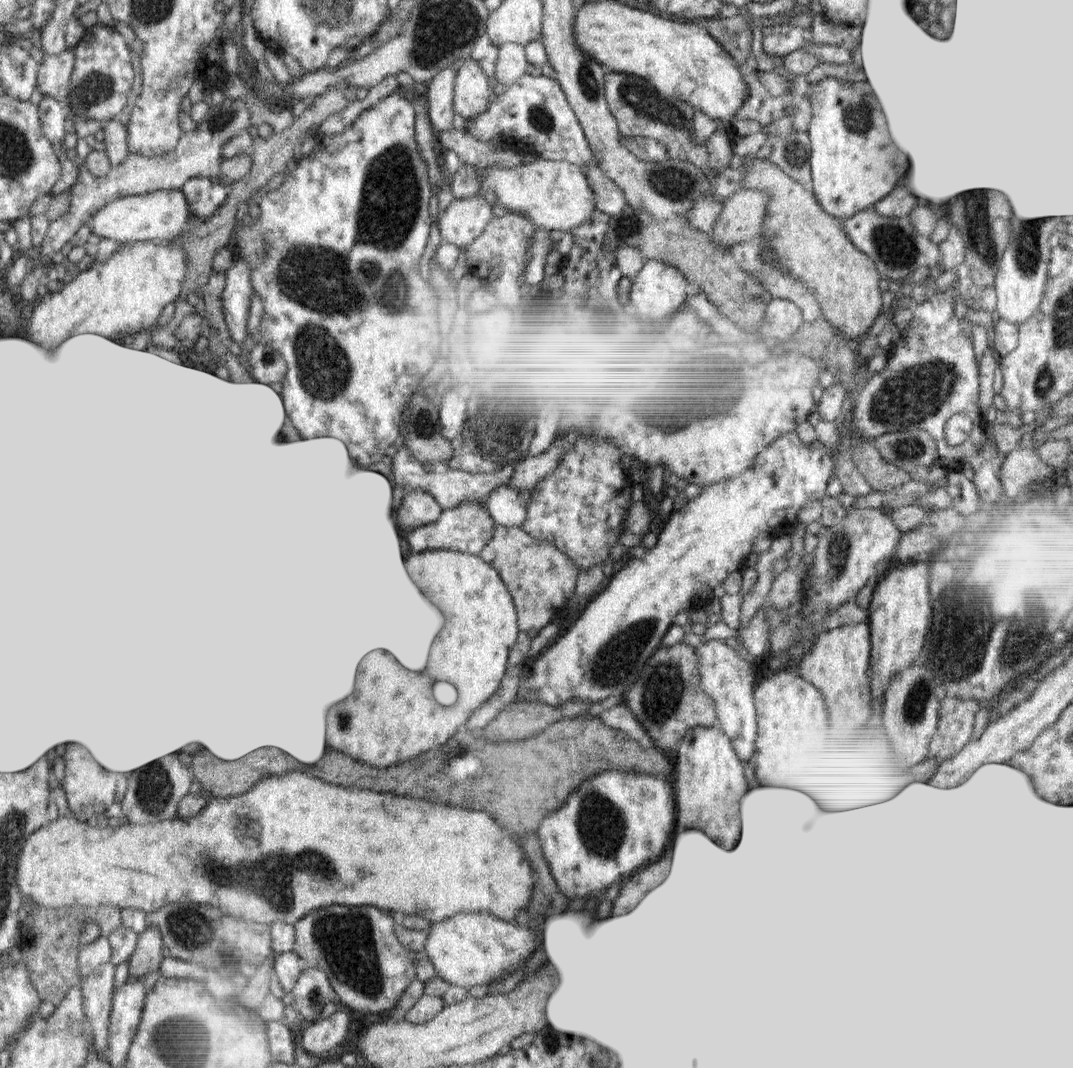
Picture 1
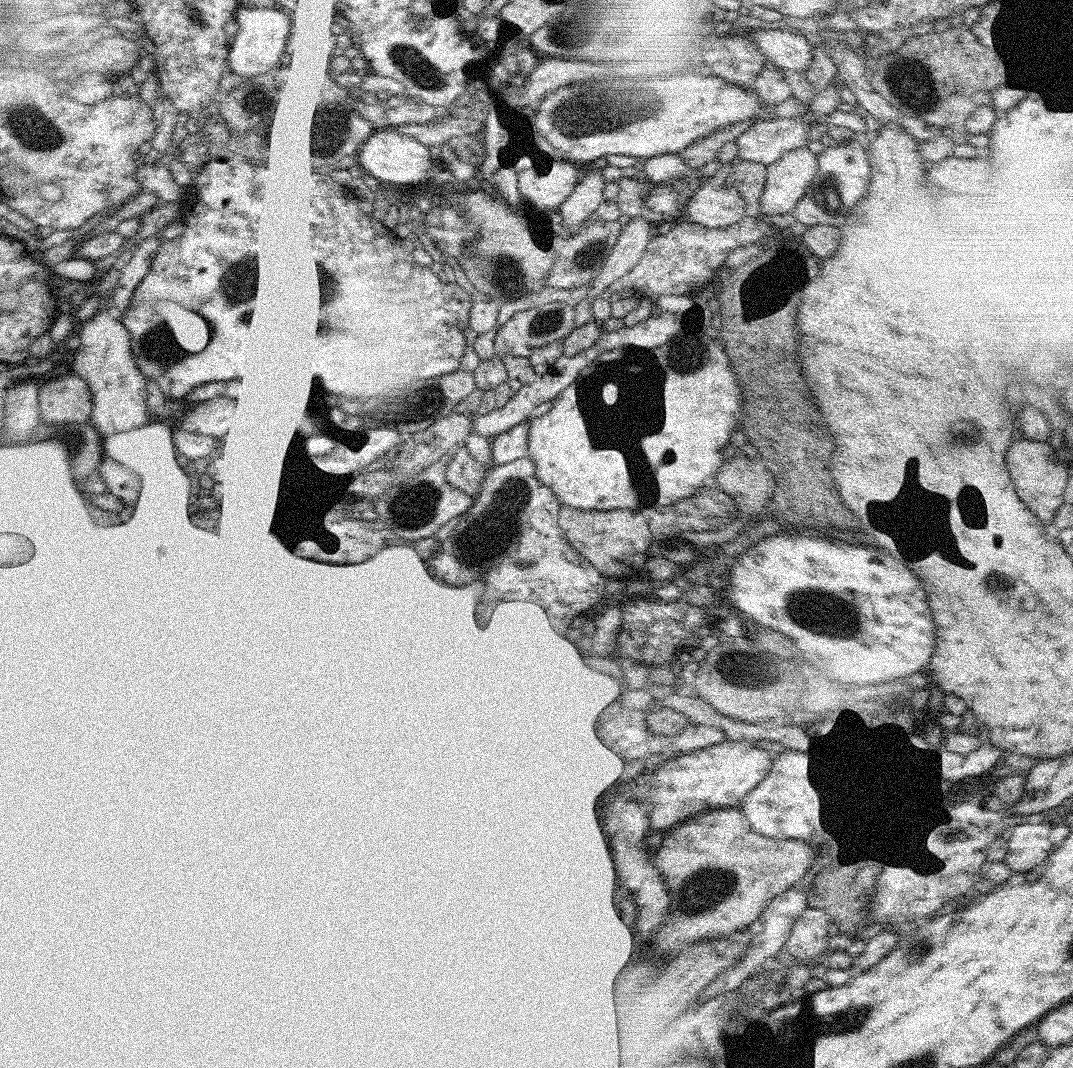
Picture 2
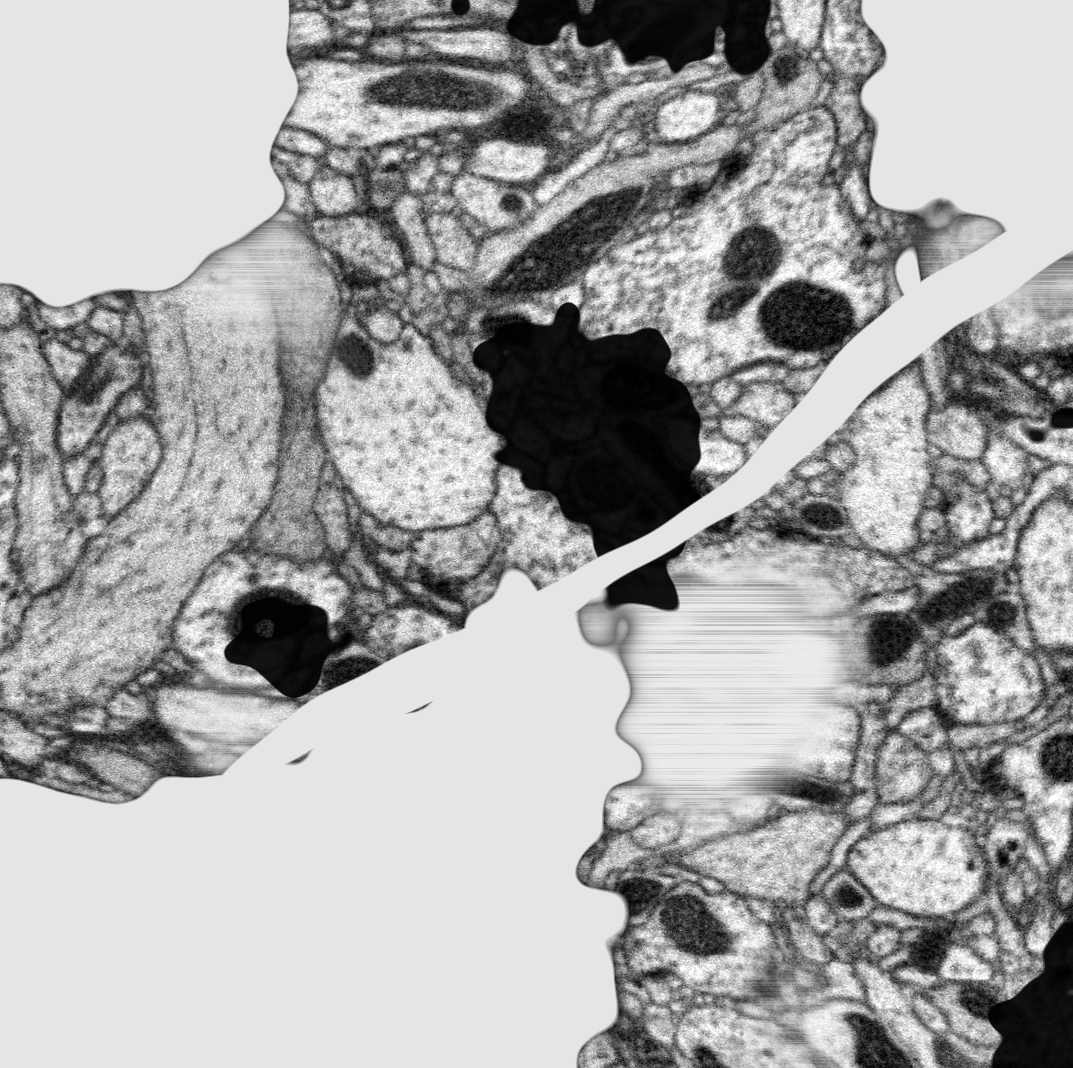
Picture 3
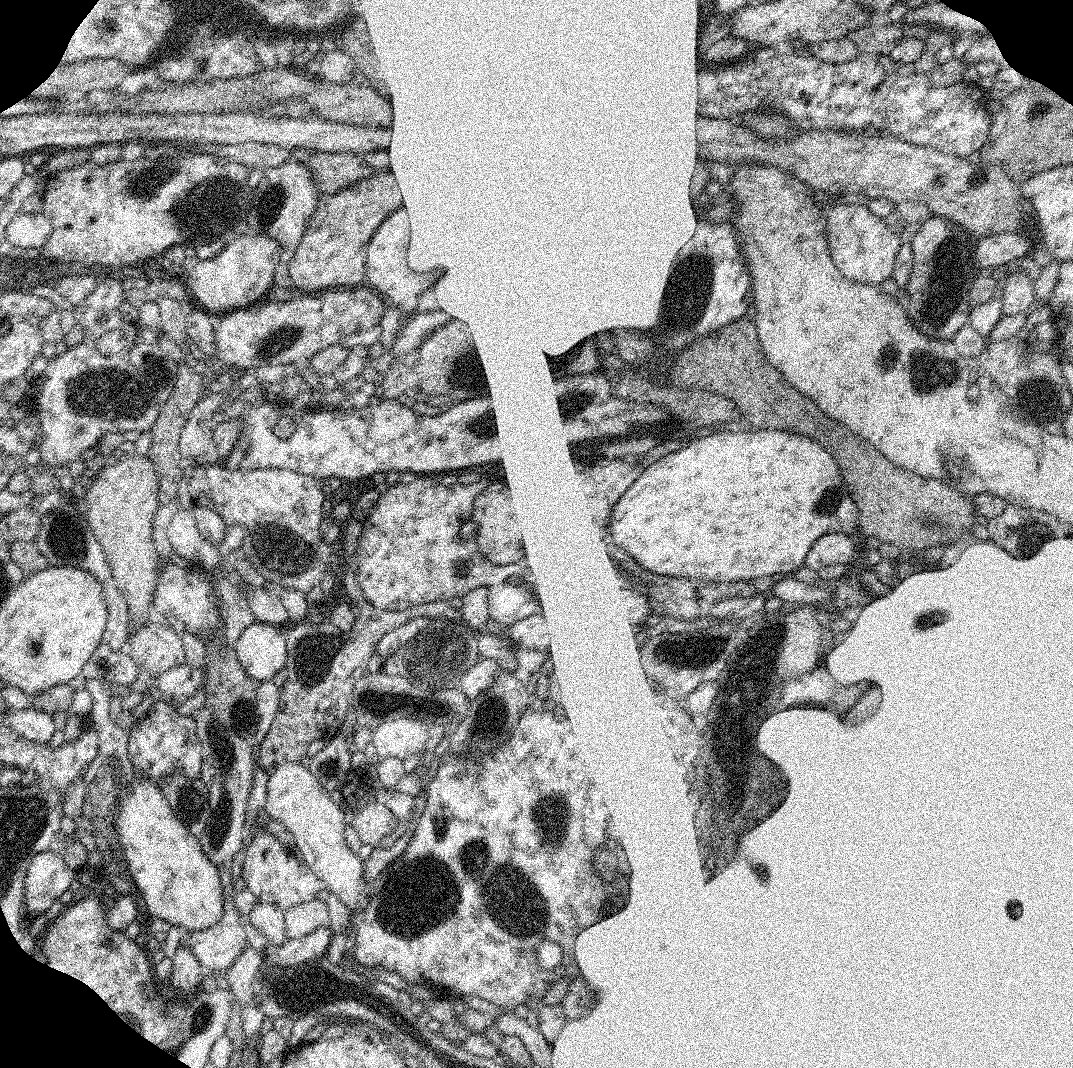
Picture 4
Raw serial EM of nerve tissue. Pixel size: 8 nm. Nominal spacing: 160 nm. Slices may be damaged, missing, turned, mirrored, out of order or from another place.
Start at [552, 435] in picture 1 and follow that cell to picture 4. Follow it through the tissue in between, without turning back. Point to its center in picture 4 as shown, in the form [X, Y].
[389, 643]

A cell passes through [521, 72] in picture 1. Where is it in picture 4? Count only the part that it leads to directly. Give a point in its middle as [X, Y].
[266, 919]

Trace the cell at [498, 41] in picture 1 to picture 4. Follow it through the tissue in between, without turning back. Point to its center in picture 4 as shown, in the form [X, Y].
[218, 947]

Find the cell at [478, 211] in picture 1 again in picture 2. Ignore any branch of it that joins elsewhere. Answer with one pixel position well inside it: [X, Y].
[216, 417]

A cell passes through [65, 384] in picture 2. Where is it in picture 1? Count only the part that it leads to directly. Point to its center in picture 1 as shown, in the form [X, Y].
[471, 85]

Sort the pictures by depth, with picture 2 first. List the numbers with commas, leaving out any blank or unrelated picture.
2, 3, 4, 1

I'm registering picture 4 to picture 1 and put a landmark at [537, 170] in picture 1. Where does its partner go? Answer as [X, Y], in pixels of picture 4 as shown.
[289, 817]

